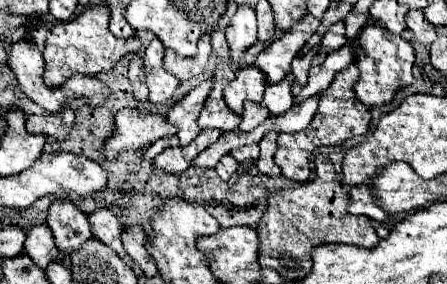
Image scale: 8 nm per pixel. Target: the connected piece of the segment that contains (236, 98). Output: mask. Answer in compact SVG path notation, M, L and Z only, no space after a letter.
M249 65L249 67L239 69L235 81L231 81L225 87L223 97L225 97L227 105L229 105L229 109L235 111L237 115L241 115L243 113L243 101L245 99L251 99L255 103L261 103L265 85L267 85L265 73L259 67Z

